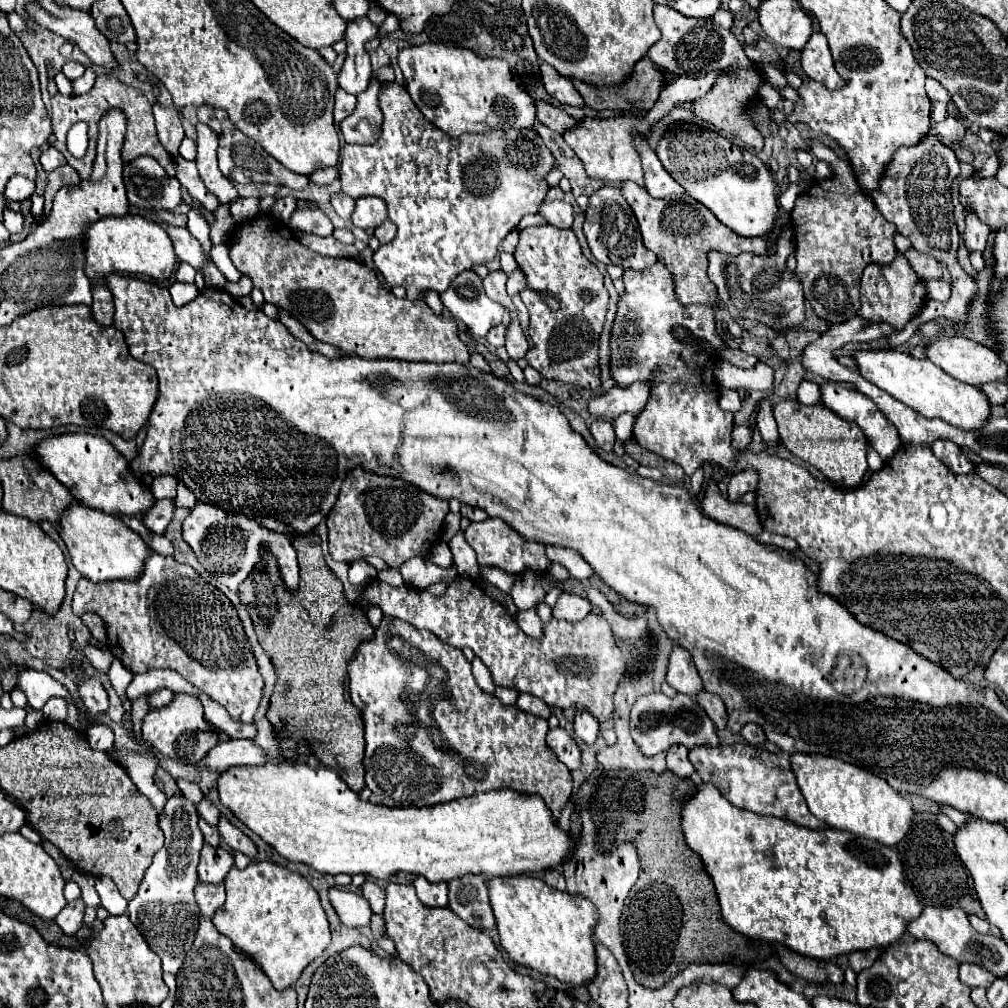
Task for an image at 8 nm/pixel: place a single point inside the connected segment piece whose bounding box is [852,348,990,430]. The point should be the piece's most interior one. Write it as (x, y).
(921, 385)

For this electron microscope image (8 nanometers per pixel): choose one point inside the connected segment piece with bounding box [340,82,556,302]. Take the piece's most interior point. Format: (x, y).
(454, 200)

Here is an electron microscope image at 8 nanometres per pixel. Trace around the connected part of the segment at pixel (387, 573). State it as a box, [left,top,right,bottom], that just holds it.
[378,568,404,586]

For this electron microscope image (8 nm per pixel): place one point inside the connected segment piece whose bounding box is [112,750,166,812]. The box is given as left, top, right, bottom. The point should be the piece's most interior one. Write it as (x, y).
(141, 769)

